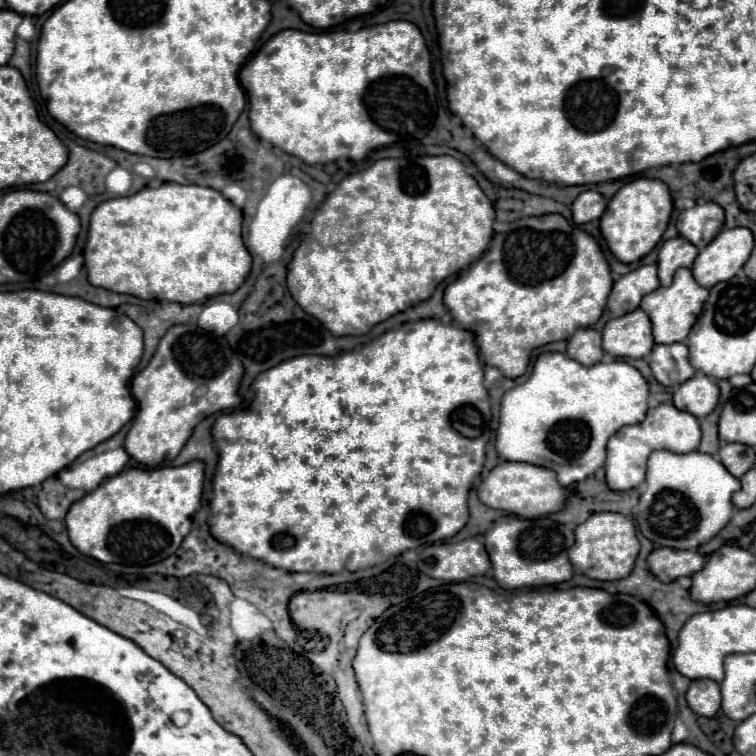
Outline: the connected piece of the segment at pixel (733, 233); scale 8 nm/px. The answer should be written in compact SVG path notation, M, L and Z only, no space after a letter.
M746 227L724 229L706 245L692 265L692 275L702 287L714 287L720 281L732 279L748 261L754 247L752 231Z

